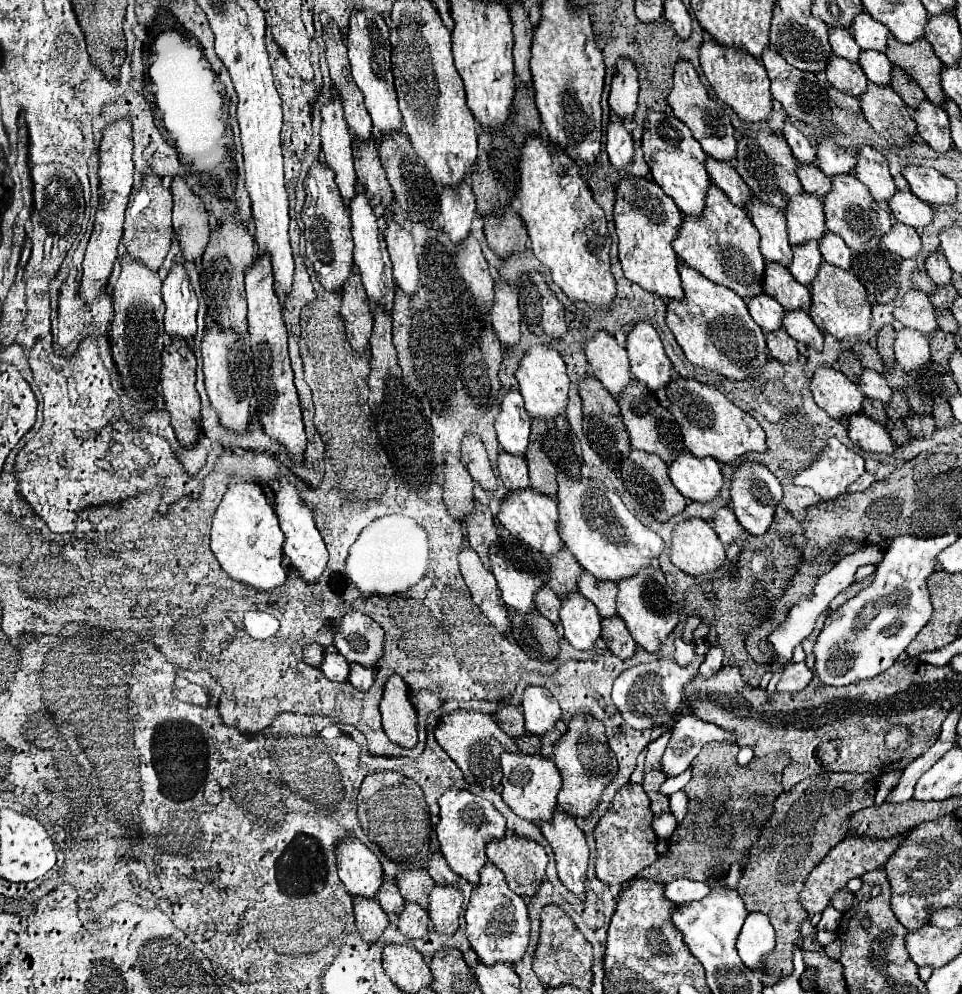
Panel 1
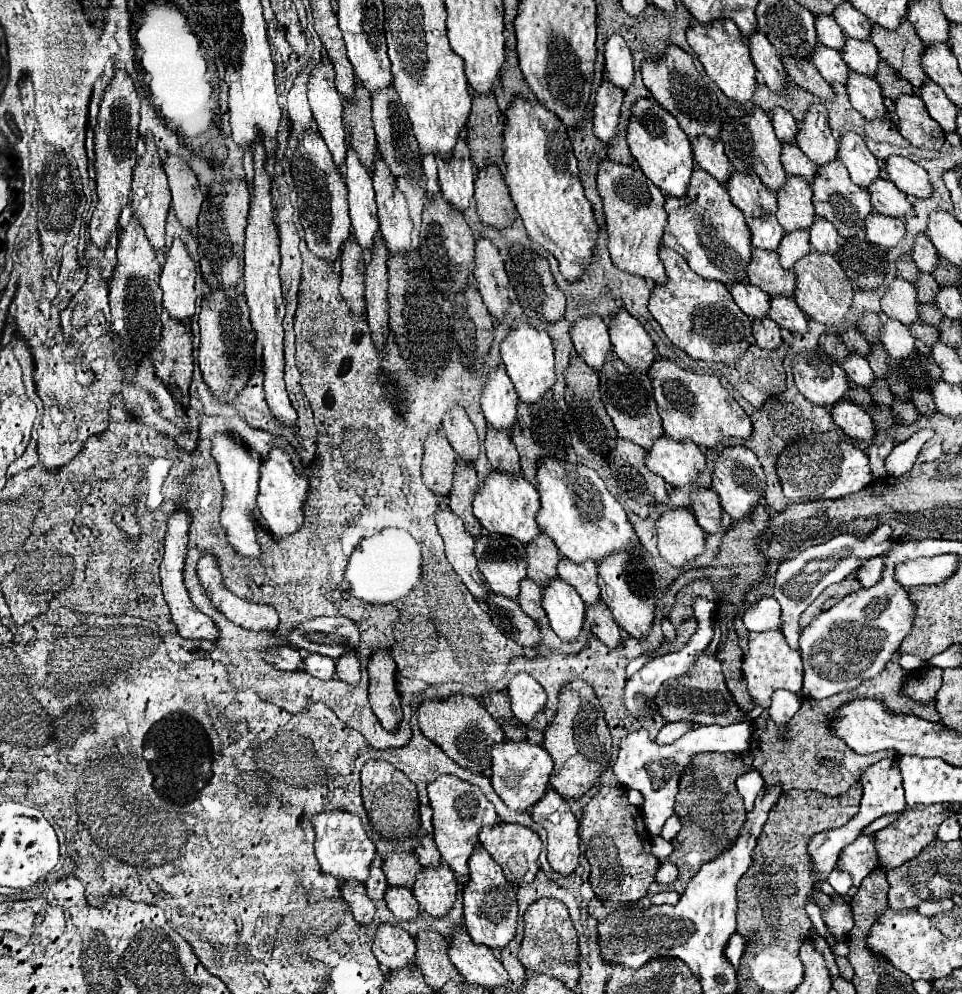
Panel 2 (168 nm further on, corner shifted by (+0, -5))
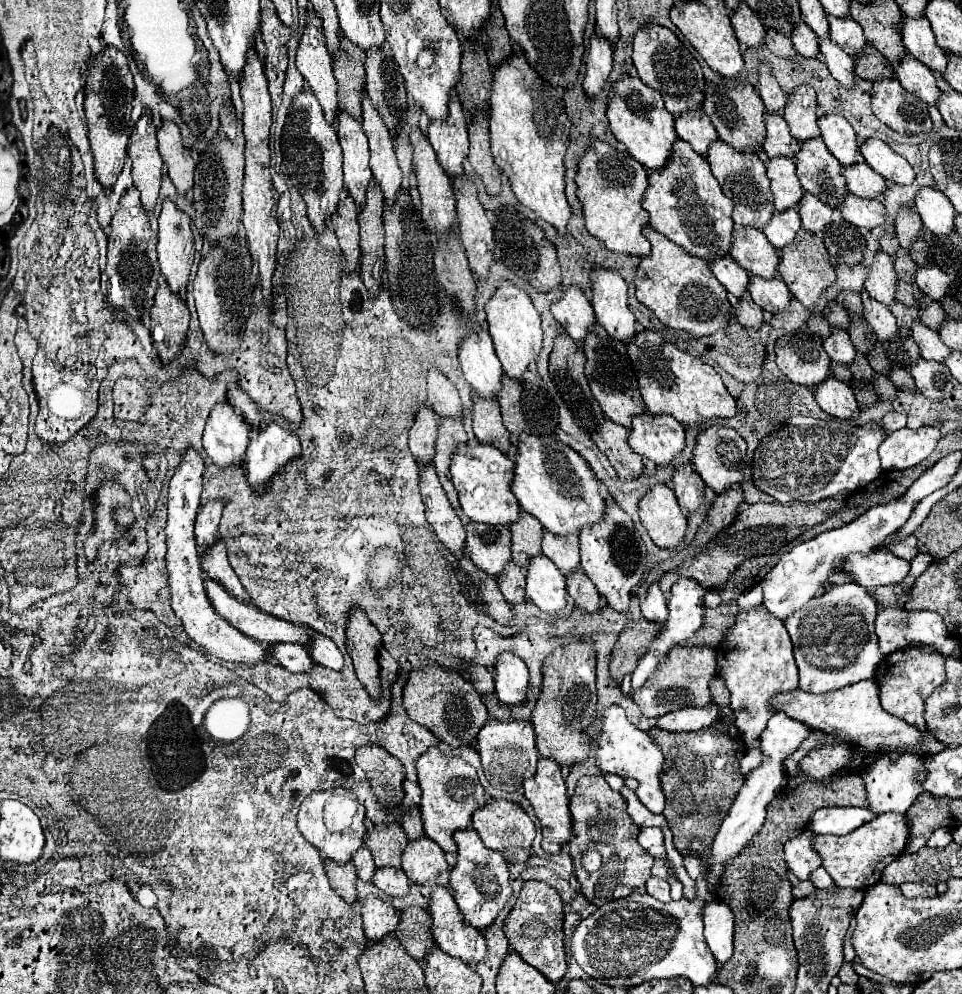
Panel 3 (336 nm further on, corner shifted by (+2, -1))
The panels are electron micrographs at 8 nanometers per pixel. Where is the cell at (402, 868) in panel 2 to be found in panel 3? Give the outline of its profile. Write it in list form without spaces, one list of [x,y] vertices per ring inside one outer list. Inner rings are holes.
[[[399,824],[393,826],[375,826],[365,834],[365,844],[373,854],[377,868],[401,868],[401,856],[409,840],[403,834]]]

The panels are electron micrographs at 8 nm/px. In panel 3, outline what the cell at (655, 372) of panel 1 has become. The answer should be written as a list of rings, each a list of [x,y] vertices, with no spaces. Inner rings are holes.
[[[595,270],[591,306],[597,322],[611,334],[611,338],[631,342],[635,338],[635,314],[627,306],[627,282],[615,270]]]

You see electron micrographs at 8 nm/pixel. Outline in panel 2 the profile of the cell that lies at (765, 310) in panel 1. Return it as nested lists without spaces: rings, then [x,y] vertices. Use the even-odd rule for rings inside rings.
[[[735,282],[729,286],[729,292],[731,292],[735,304],[747,316],[763,318],[769,314],[769,296],[761,288],[753,286],[749,282]]]

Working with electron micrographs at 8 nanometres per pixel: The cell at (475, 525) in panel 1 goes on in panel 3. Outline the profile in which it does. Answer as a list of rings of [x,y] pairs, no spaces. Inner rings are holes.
[[[441,418],[441,426],[439,426],[439,438],[435,444],[435,470],[437,476],[447,492],[447,498],[451,502],[451,506],[455,510],[459,510],[459,500],[451,482],[451,474],[449,474],[449,462],[451,462],[451,454],[455,454],[455,446],[457,444],[465,444],[467,442],[467,434],[463,430],[463,424],[459,420],[451,420],[451,418]]]

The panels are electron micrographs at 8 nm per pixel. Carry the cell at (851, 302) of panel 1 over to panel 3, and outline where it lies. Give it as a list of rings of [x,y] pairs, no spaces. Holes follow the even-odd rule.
[[[801,230],[797,234],[797,238],[793,240],[793,244],[787,246],[787,250],[779,252],[781,256],[781,264],[779,264],[779,274],[785,280],[789,292],[809,310],[815,310],[817,300],[821,298],[821,294],[833,286],[833,282],[837,280],[835,268],[831,264],[831,258],[827,254],[827,248],[823,244],[823,240],[817,234],[811,234],[807,230]]]

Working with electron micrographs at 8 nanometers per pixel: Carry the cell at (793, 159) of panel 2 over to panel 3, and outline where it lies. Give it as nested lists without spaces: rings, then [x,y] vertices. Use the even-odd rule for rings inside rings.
[[[765,114],[765,126],[767,126],[767,140],[763,148],[769,158],[775,158],[775,156],[793,158],[799,152],[799,142],[791,138],[789,126],[787,122],[783,122],[783,116]]]

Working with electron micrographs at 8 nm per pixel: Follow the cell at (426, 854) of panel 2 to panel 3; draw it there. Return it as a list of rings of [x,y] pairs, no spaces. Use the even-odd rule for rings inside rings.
[[[417,808],[407,810],[407,814],[401,820],[401,826],[403,826],[403,830],[405,830],[405,834],[407,834],[409,840],[419,840],[421,836],[425,836],[423,822],[421,822],[421,814],[419,814]]]

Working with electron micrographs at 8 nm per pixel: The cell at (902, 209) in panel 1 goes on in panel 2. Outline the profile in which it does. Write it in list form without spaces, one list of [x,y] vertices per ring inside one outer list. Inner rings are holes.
[[[875,178],[867,190],[871,196],[871,206],[879,214],[903,218],[911,212],[911,202],[907,200],[907,196],[901,190],[897,190],[897,186],[893,186],[889,180]]]

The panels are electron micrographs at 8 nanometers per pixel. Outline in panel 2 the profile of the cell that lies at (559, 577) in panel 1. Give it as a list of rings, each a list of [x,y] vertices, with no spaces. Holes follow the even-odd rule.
[[[543,532],[525,546],[527,552],[527,578],[545,586],[551,578],[557,576],[557,562],[559,550],[555,542],[551,542]]]

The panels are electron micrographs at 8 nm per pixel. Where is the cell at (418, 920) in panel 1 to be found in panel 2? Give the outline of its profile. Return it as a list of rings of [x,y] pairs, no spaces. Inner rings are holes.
[[[389,886],[385,892],[385,902],[397,920],[405,922],[419,914],[419,904],[413,898],[413,892],[405,886]]]

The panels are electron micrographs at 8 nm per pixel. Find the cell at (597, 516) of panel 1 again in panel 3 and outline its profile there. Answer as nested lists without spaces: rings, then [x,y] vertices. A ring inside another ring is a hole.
[[[521,434],[519,438],[519,456],[515,464],[515,480],[513,480],[513,492],[525,512],[535,516],[545,530],[567,536],[567,534],[579,534],[579,530],[593,526],[595,522],[605,518],[605,498],[599,490],[599,480],[595,478],[589,462],[575,450],[571,450],[567,444],[559,442],[557,438],[549,436],[533,436],[533,434]]]

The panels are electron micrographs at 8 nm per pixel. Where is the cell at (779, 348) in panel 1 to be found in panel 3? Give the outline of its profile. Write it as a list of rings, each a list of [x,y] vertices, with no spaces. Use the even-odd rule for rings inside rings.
[[[745,296],[737,308],[735,308],[735,314],[737,314],[737,320],[745,326],[745,328],[753,328],[753,330],[759,330],[761,324],[765,322],[763,320],[763,310],[759,306],[755,306],[755,302]]]

